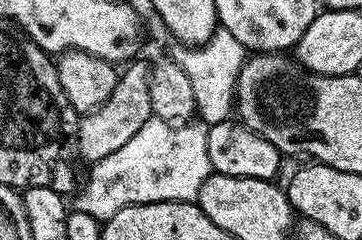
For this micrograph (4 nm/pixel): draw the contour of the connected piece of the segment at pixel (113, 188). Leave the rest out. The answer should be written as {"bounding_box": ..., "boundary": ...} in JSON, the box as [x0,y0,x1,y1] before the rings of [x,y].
{"bounding_box":[76,28,248,222],"boundary":[[[217,28],[214,30],[213,36],[201,46],[185,46],[181,43],[175,44],[173,51],[170,51],[172,60],[179,63],[183,68],[184,73],[188,75],[188,79],[191,80],[193,95],[196,98],[197,107],[195,112],[197,116],[205,122],[203,125],[194,125],[195,123],[179,123],[176,125],[169,125],[166,121],[161,121],[158,117],[151,116],[148,123],[144,123],[144,127],[140,127],[140,131],[136,131],[136,135],[132,135],[132,139],[128,139],[128,143],[124,143],[124,147],[119,147],[117,151],[112,151],[112,155],[104,155],[104,159],[93,162],[89,166],[90,178],[85,178],[84,184],[81,186],[80,192],[77,194],[78,202],[76,202],[77,208],[83,209],[88,215],[92,215],[96,220],[105,222],[108,219],[112,219],[112,215],[116,215],[116,211],[120,211],[124,207],[129,205],[143,205],[144,203],[156,203],[157,201],[193,201],[197,202],[198,192],[200,187],[204,187],[204,179],[208,179],[212,172],[210,168],[210,160],[208,159],[208,139],[206,138],[207,126],[215,125],[218,122],[227,120],[234,109],[234,87],[235,81],[239,77],[239,72],[242,69],[242,65],[248,56],[248,51],[243,47],[242,43],[237,42],[233,38],[232,33],[224,28]]]}

